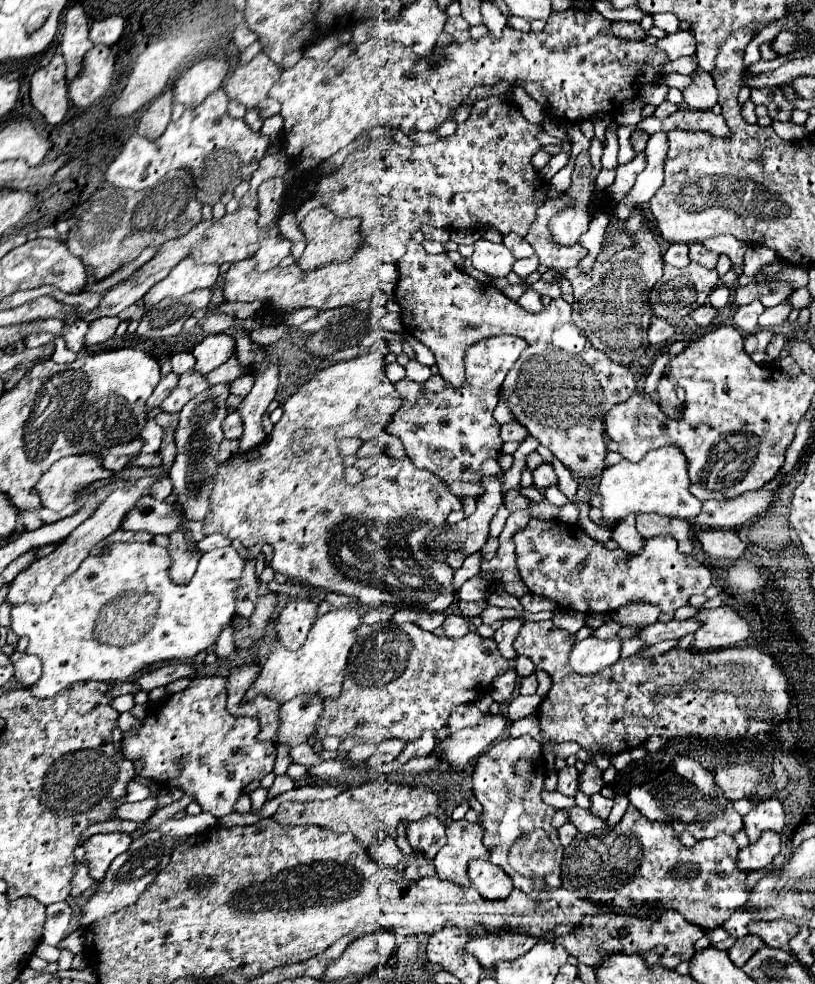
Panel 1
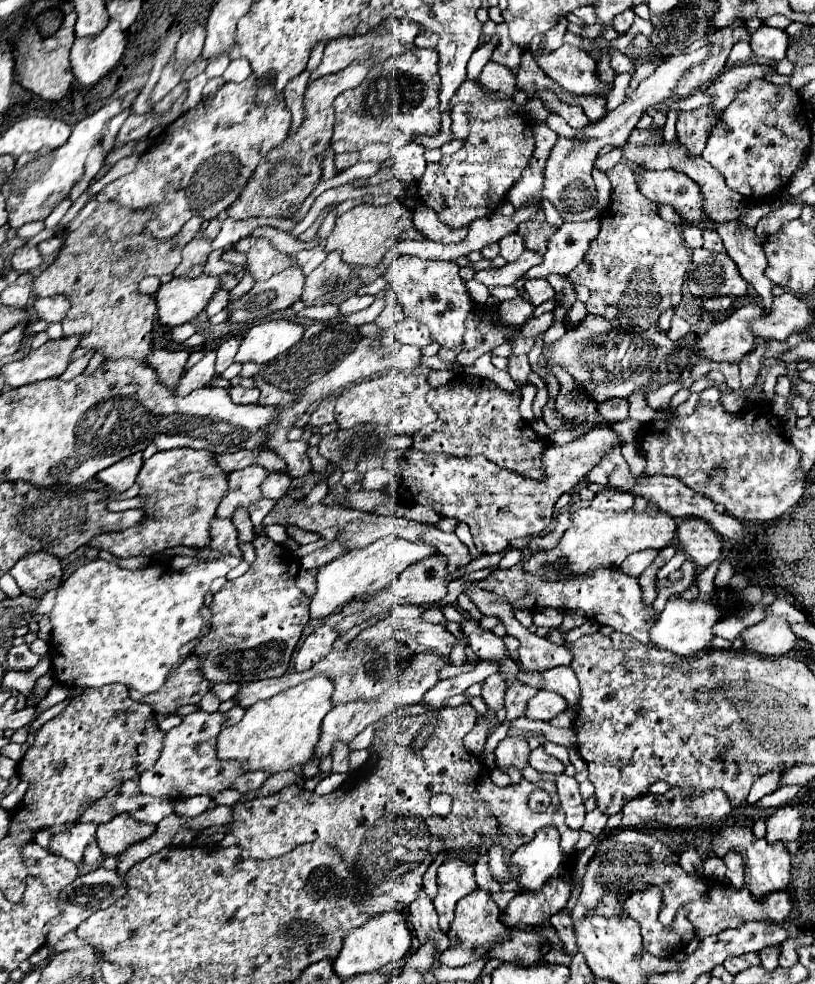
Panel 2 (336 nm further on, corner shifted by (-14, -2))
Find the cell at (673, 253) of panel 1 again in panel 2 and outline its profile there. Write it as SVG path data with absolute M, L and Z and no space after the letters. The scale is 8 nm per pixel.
M688 225L684 231L684 241L686 241L686 247L694 249L694 247L702 247L702 229L700 227L694 227L694 225Z

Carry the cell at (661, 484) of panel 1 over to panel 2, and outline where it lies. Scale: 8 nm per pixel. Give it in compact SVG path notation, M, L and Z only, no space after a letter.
M578 509L570 515L572 525L562 535L560 543L554 549L548 551L536 551L526 563L522 563L522 569L526 573L538 575L542 579L550 579L548 567L556 565L556 559L564 557L566 565L560 569L562 575L588 575L590 571L596 571L598 567L618 567L628 555L644 549L664 549L670 545L676 533L676 519L658 511L656 517L650 517L646 511L626 511L626 513L614 513L614 511L594 511L594 509Z

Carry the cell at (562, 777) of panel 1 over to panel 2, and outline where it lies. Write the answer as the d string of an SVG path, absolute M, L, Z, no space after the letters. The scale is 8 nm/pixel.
M564 773L556 775L556 787L558 787L558 797L560 805L566 813L566 825L570 829L580 829L584 823L584 799L578 789L578 781L574 777L568 777Z

